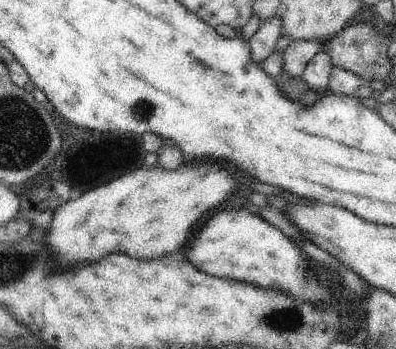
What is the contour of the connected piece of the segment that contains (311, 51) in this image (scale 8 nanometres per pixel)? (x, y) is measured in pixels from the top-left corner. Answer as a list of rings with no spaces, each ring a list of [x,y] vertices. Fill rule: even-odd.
[[[319,39],[291,41],[284,50],[284,65],[281,73],[301,77],[309,61],[323,50]]]

